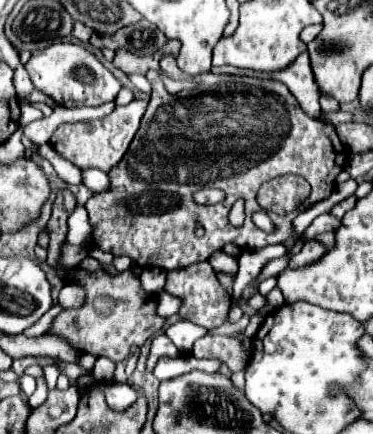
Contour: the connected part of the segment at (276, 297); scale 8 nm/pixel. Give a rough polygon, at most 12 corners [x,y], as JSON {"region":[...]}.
{"region":[[276,286],[266,295],[267,305],[260,310],[266,317],[285,303],[284,296]]}

